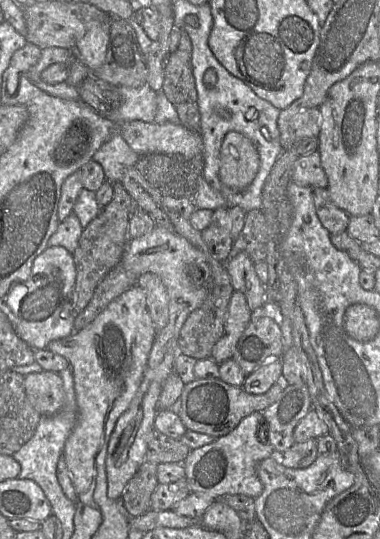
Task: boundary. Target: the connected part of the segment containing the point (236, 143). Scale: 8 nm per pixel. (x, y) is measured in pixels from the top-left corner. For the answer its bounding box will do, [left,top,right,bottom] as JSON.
[220,132,259,191]

